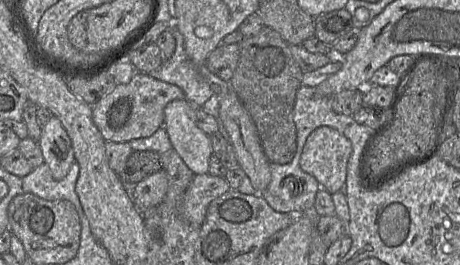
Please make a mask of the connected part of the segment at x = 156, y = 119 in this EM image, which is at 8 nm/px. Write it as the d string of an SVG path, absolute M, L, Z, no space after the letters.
M137 72L129 83L116 85L112 92L92 106L92 120L105 141L130 142L150 137L163 127L166 105L182 99L186 99L185 93L176 85Z

